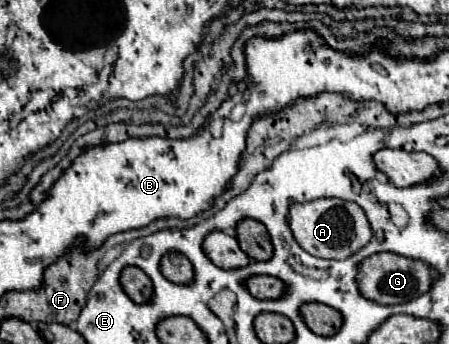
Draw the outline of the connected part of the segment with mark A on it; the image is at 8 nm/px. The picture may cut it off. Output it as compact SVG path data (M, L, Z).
M336 197L292 205L288 223L300 247L310 255L324 259L348 259L372 239L372 229L362 207L352 201L342 201Z

